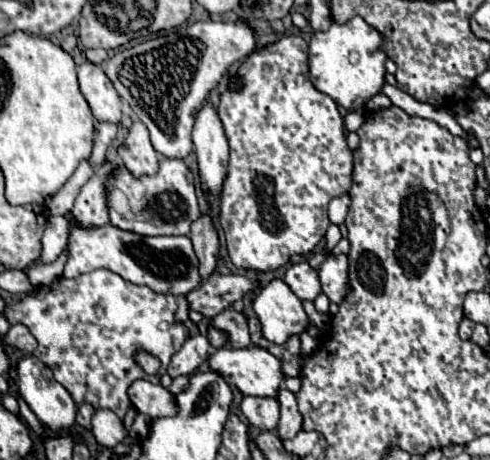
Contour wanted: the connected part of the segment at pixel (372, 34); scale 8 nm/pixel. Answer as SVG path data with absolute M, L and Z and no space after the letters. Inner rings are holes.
M352 18L346 24L332 24L326 32L314 32L310 40L310 80L314 88L328 94L346 110L362 108L384 84L386 54L380 42L380 34L362 18ZM352 52L358 52L358 64L350 62Z

